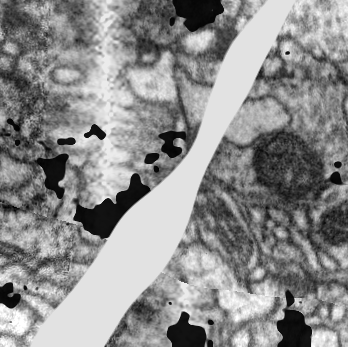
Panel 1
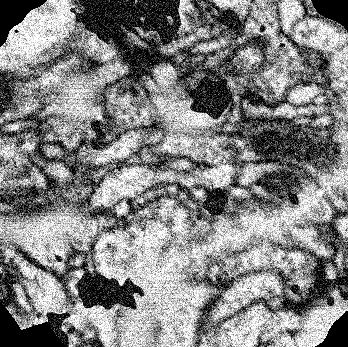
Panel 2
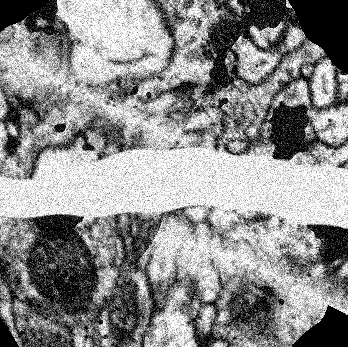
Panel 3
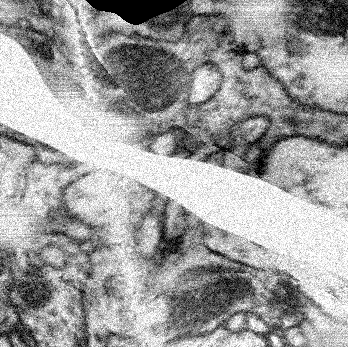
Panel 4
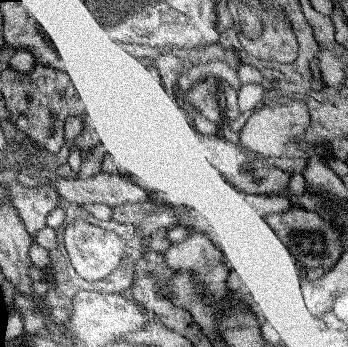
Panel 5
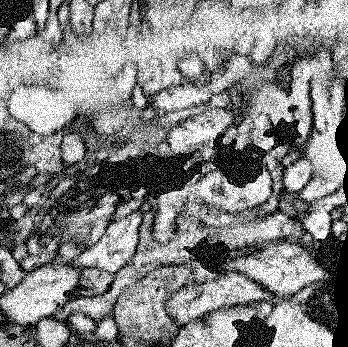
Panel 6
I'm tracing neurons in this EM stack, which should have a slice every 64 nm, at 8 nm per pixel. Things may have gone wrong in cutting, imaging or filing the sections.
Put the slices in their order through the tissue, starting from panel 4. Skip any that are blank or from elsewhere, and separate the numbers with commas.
4, 3, 1, 6, 2, 5

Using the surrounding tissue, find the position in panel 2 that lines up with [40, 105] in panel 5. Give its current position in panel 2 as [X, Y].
[6, 170]

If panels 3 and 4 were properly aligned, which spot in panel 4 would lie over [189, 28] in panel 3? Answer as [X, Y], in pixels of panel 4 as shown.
[232, 272]

